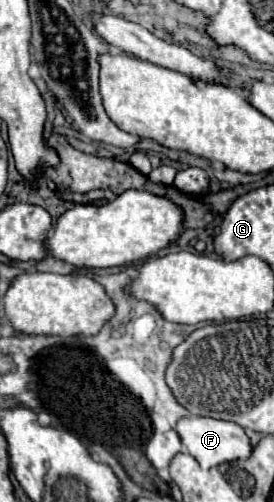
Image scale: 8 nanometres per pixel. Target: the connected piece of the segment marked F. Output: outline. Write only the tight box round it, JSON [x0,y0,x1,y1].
[176,416,252,470]

